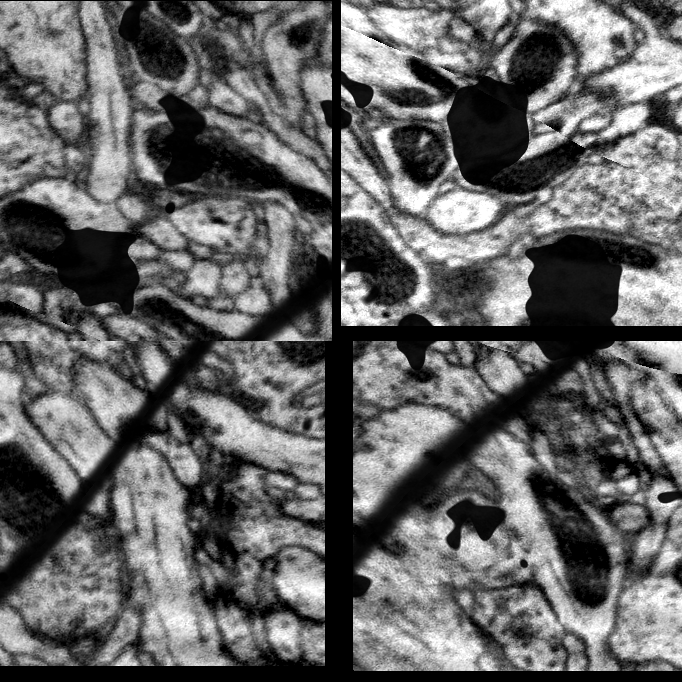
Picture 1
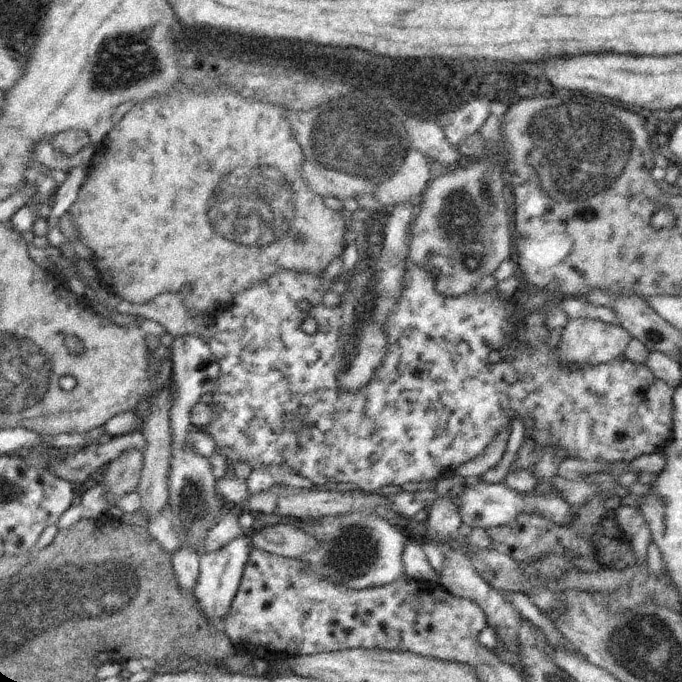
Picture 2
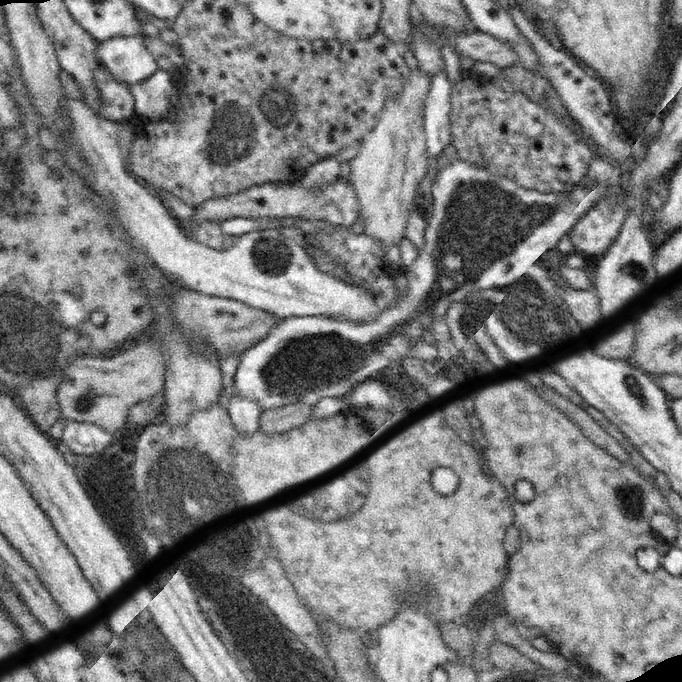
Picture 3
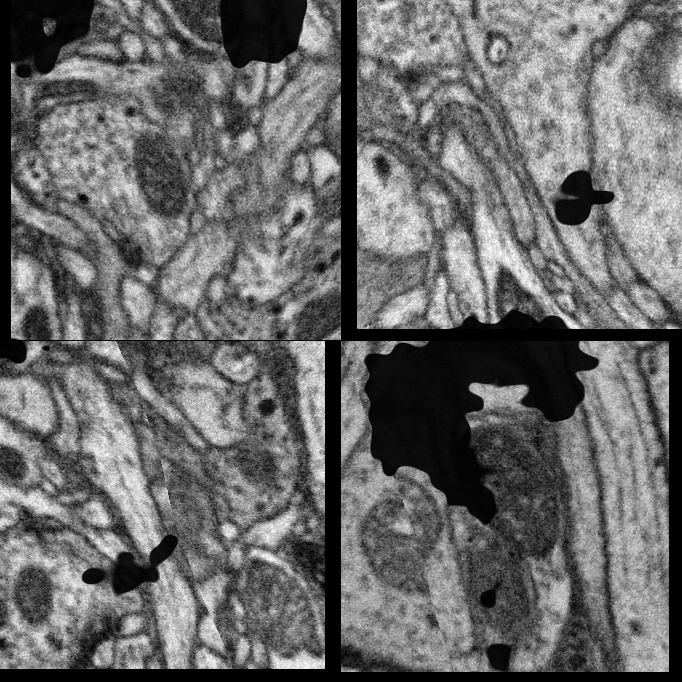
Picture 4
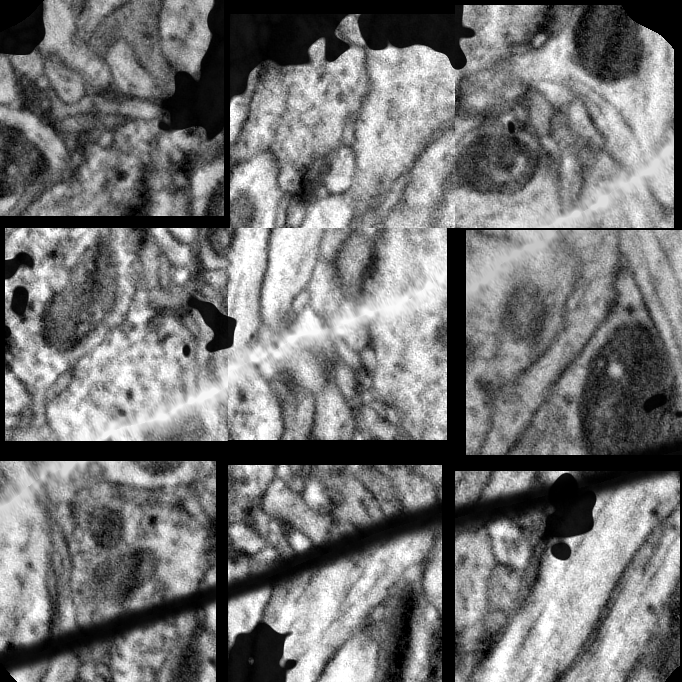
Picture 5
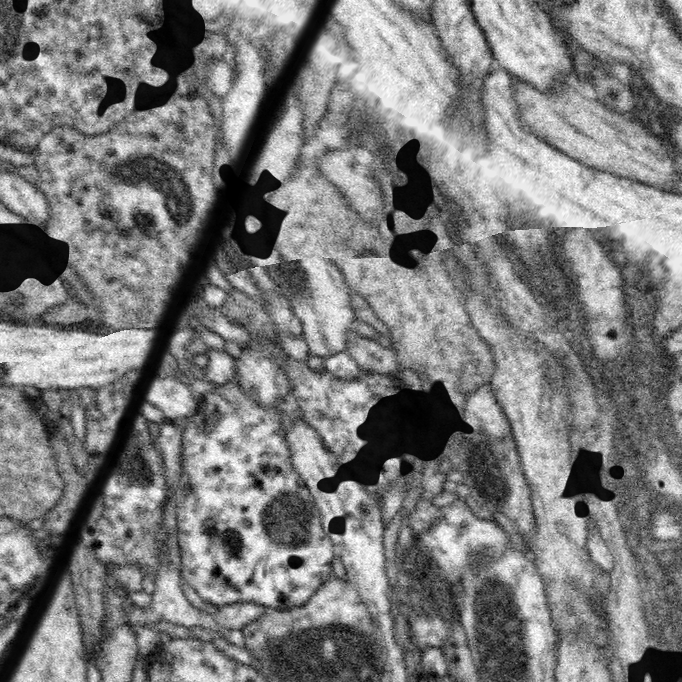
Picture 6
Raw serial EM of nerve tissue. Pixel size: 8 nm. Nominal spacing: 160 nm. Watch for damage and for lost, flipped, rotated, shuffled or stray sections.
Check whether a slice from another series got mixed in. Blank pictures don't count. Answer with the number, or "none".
1

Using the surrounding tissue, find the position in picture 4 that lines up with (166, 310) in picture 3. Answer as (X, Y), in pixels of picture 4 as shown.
(122, 453)

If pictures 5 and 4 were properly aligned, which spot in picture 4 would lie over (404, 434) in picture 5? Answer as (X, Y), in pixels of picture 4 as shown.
(77, 354)

